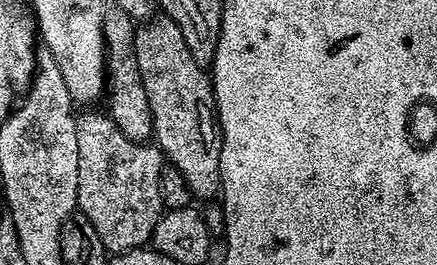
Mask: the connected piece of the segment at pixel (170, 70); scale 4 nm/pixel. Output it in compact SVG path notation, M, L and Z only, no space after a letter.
M153 16L141 21L136 27L132 47L138 60L138 72L142 76L142 88L146 88L146 100L150 100L155 145L160 147L167 165L182 174L193 199L215 199L220 192L220 124L216 116L216 97L212 91L209 71L200 66L194 56L190 56L190 48L186 48L186 40L182 40L178 24L167 16Z

